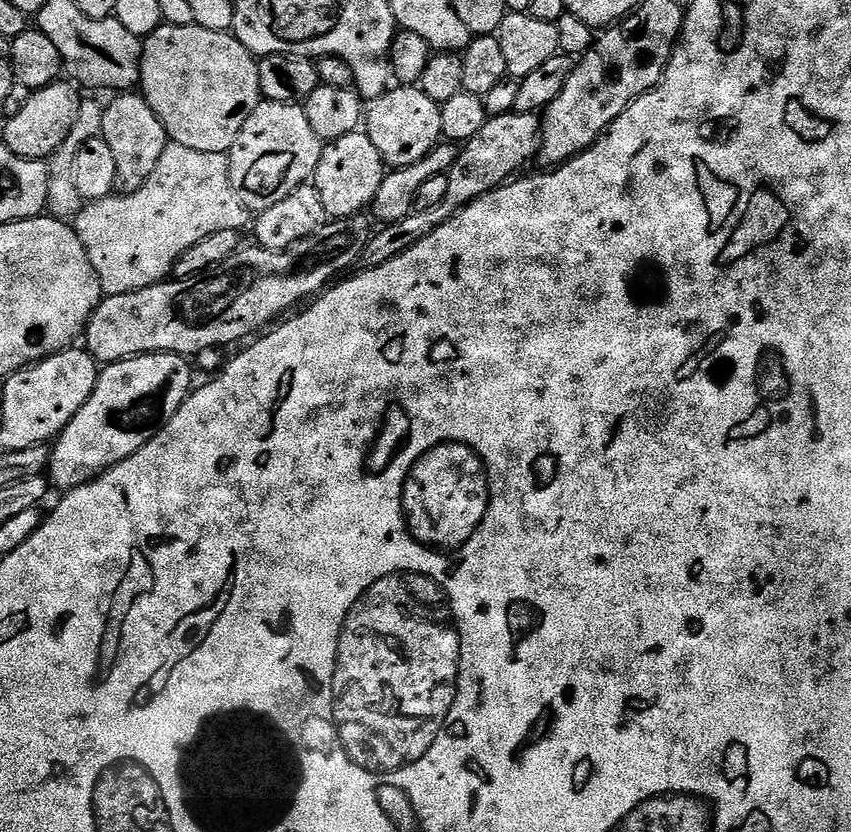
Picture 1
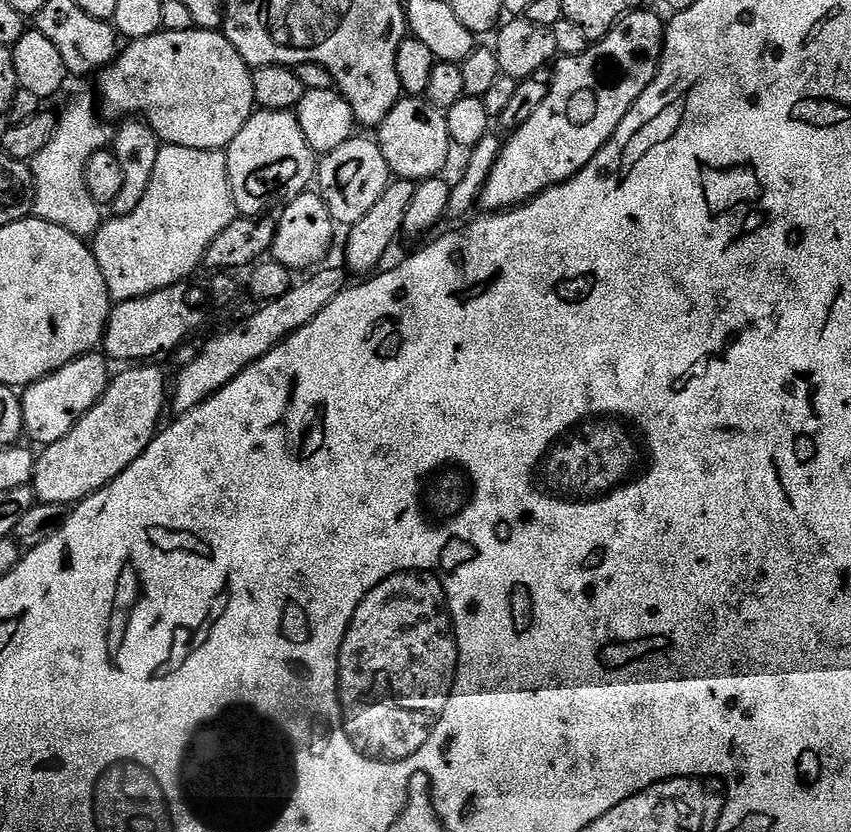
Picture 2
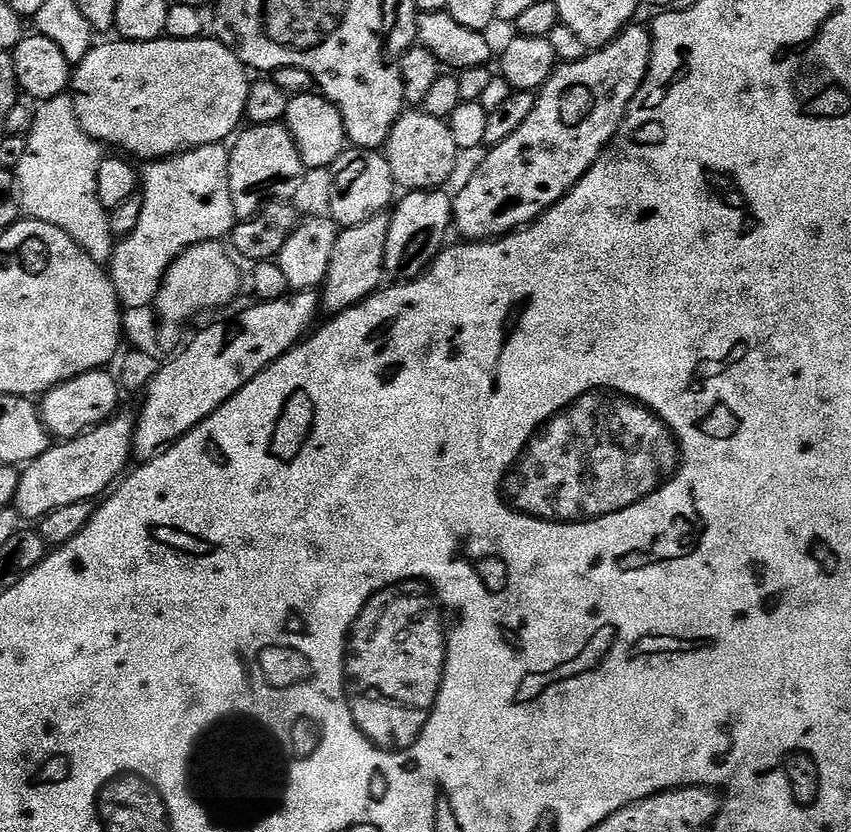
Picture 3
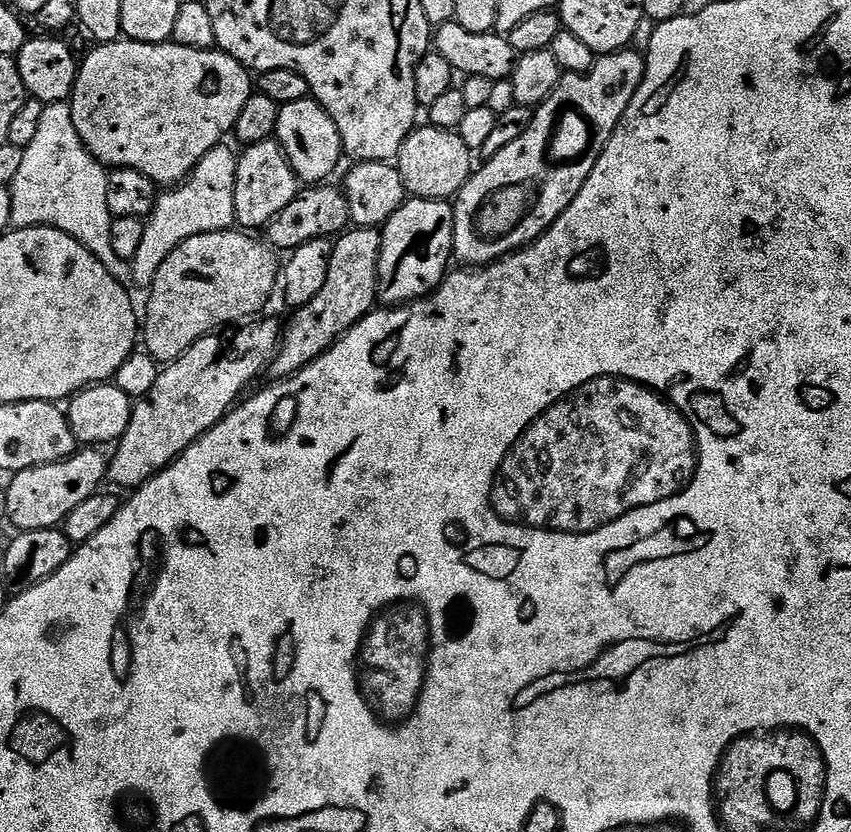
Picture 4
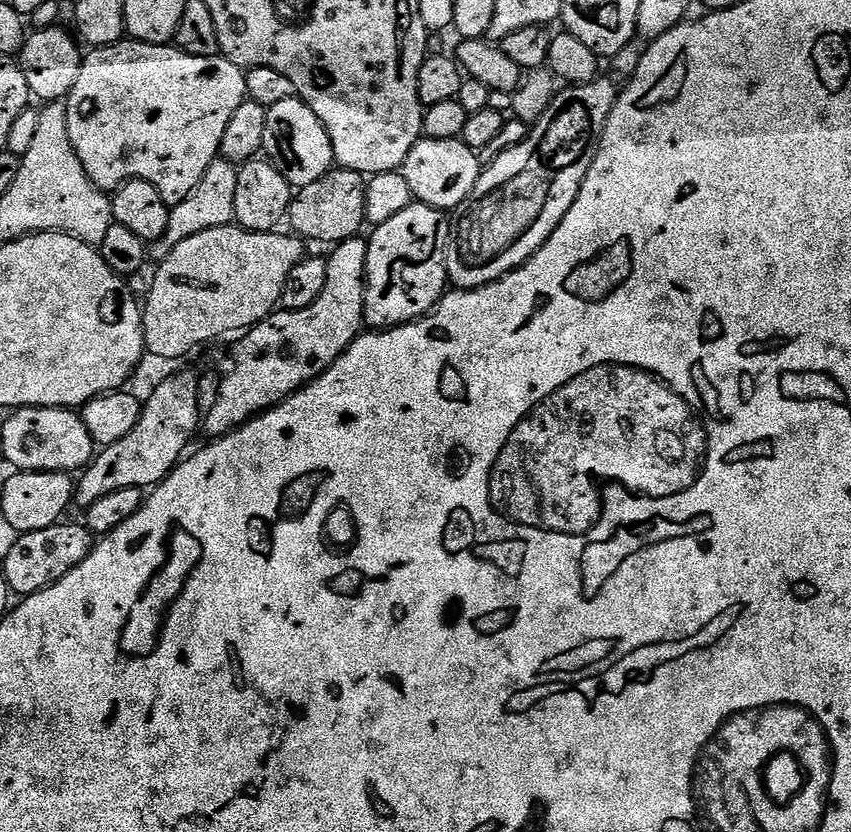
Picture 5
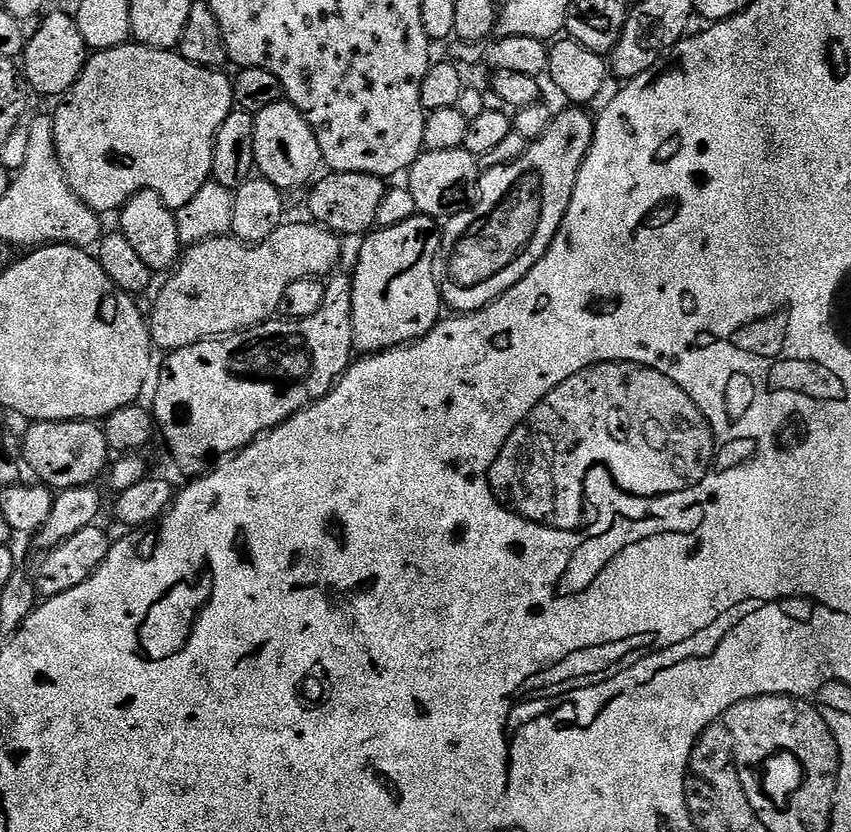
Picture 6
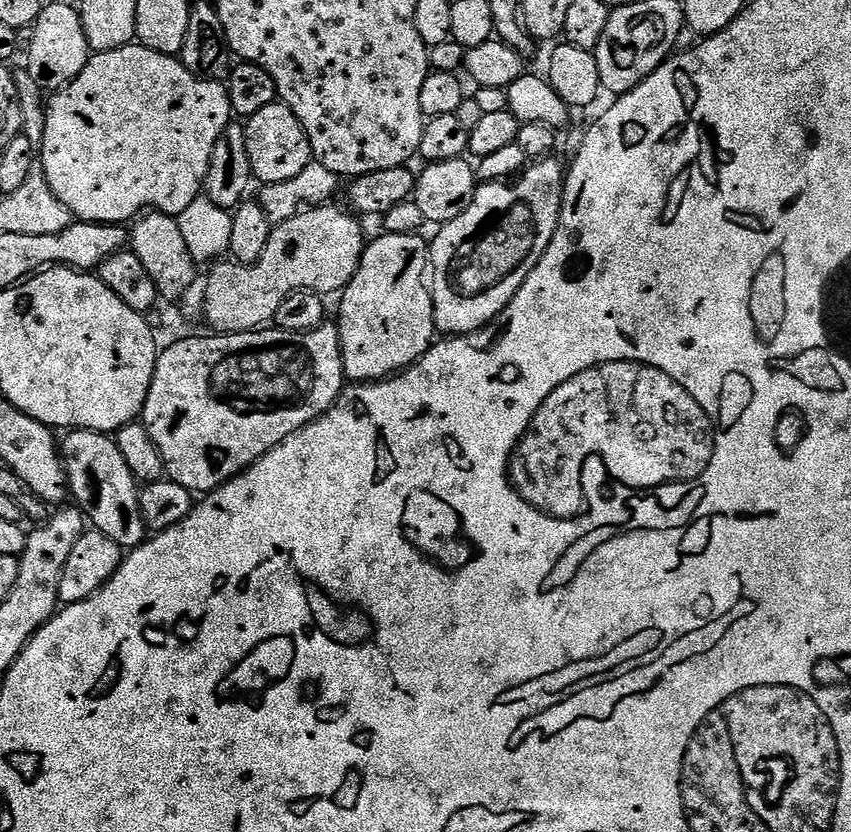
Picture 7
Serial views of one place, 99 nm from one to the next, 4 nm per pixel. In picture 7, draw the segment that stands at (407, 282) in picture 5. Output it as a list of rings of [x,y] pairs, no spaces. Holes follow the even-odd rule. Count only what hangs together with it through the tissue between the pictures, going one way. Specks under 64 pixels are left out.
[[[415,232],[380,234],[365,247],[354,278],[343,288],[338,327],[344,375],[349,381],[387,380],[418,363],[437,339],[432,290],[426,279],[430,244],[422,237]]]

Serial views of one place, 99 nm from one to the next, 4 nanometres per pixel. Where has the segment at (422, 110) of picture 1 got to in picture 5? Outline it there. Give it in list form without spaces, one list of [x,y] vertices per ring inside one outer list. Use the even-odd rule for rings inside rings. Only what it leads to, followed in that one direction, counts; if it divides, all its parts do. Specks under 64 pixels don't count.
[[[421,138],[410,150],[410,154],[406,154],[402,171],[413,197],[419,203],[441,210],[455,210],[472,195],[482,165],[477,149],[466,146],[463,139]]]

